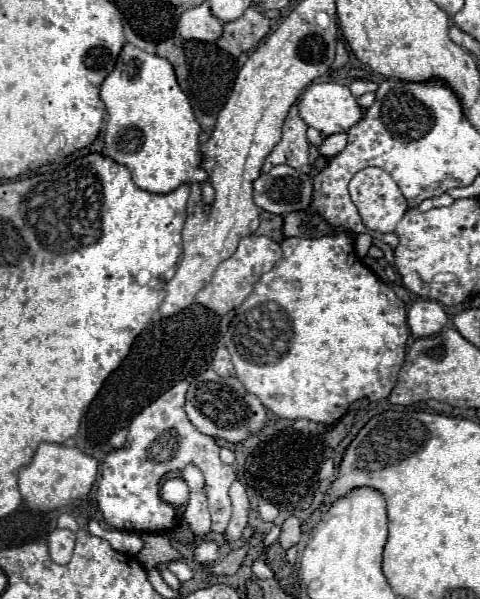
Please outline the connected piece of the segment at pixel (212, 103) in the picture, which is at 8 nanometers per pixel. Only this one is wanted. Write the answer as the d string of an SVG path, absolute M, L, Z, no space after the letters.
M170 37L158 45L156 53L172 63L182 91L188 95L198 115L200 113L216 115L220 107L228 101L228 95L232 93L232 85L238 73L238 63L230 53L220 49L216 43L186 41L182 37Z

